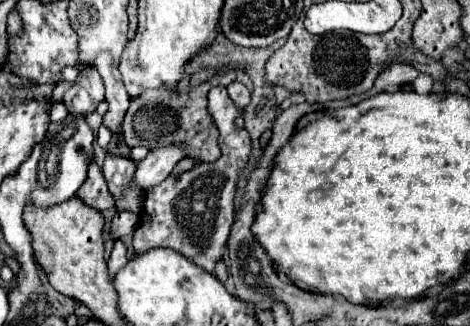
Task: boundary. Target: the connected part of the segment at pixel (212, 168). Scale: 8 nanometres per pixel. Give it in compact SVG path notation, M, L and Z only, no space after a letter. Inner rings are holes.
M214 87L210 91L208 111L220 131L220 159L214 163L198 163L190 171L182 175L170 175L162 183L150 187L146 191L144 211L140 215L140 225L134 231L132 245L136 253L146 253L152 247L170 247L182 253L194 265L212 273L226 251L226 239L234 221L232 199L238 173L250 157L250 135L234 125L236 117L240 117L242 111L232 103L224 87Z

